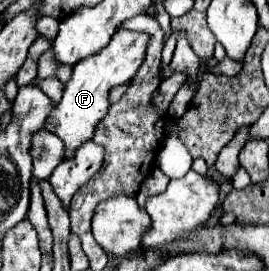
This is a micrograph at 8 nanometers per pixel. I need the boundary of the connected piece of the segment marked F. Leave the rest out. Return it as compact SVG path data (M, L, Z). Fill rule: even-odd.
M120 27L108 47L100 49L96 55L90 55L88 59L82 59L80 63L74 65L74 73L72 79L66 83L64 87L64 95L60 99L60 103L56 105L56 109L52 111L52 115L48 117L46 129L56 133L64 145L66 145L66 157L72 157L74 151L88 139L92 139L92 133L96 129L96 125L102 121L102 117L108 111L108 91L114 85L122 85L130 79L134 79L138 67L144 61L144 51L148 45L148 35L138 33L138 31L128 31L124 27Z

